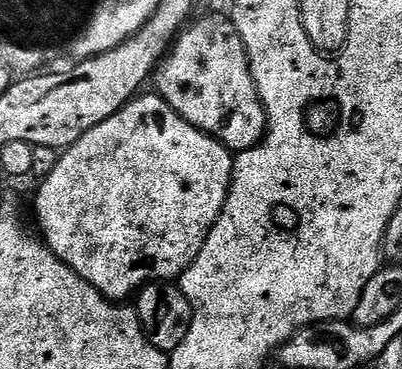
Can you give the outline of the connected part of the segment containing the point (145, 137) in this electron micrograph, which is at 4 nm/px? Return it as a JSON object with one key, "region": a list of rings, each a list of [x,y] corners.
{"region":[[[140,93],[130,102],[126,102],[117,113],[109,116],[109,120],[97,124],[97,128],[85,132],[85,136],[81,136],[81,140],[77,140],[62,151],[59,155],[57,168],[53,168],[53,172],[49,172],[49,176],[38,183],[39,195],[35,198],[35,218],[39,221],[40,230],[38,233],[45,245],[62,262],[69,264],[69,268],[73,268],[73,272],[77,272],[77,276],[89,280],[89,284],[93,284],[93,288],[97,288],[97,292],[101,292],[112,300],[130,299],[148,282],[170,282],[182,278],[183,273],[193,264],[193,260],[197,260],[213,224],[217,224],[217,220],[225,208],[225,200],[231,187],[231,173],[235,163],[232,151],[228,150],[226,146],[222,146],[217,139],[206,134],[204,130],[198,130],[193,124],[185,121],[164,98],[159,97],[158,93],[147,93]]]}

